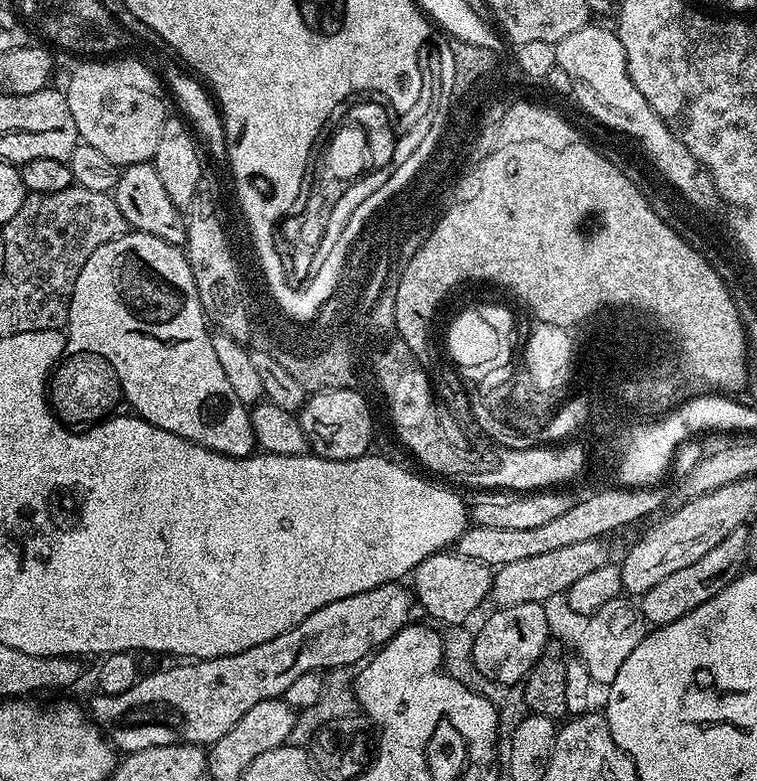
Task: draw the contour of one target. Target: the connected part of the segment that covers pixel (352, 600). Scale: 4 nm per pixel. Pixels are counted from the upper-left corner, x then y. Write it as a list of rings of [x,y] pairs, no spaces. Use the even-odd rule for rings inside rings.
[[[403,583],[383,584],[382,586],[374,586],[374,590],[362,590],[362,594],[350,594],[350,598],[338,598],[338,602],[330,602],[330,606],[322,606],[322,610],[314,610],[314,614],[310,614],[310,618],[306,618],[302,622],[298,622],[298,626],[294,626],[290,630],[286,630],[286,634],[278,634],[278,638],[270,638],[270,642],[262,642],[262,646],[250,646],[250,650],[242,650],[242,654],[230,654],[229,656],[219,656],[213,660],[192,660],[191,662],[176,662],[173,668],[160,668],[157,672],[141,675],[134,686],[130,686],[130,690],[126,690],[126,694],[118,694],[117,696],[106,696],[96,694],[92,700],[92,708],[90,707],[90,715],[96,721],[96,725],[100,731],[104,733],[112,742],[112,747],[121,753],[141,752],[147,748],[156,746],[170,746],[171,744],[198,744],[201,746],[211,746],[218,742],[218,738],[222,738],[224,734],[234,730],[238,720],[242,718],[242,714],[246,714],[246,710],[258,706],[258,702],[266,702],[267,700],[275,700],[283,697],[284,691],[294,682],[294,678],[299,678],[307,672],[324,672],[334,668],[348,668],[352,664],[359,665],[361,662],[367,661],[376,649],[382,647],[390,638],[394,638],[394,634],[398,634],[409,623],[408,617],[408,596],[410,600],[410,592],[404,589]]]

